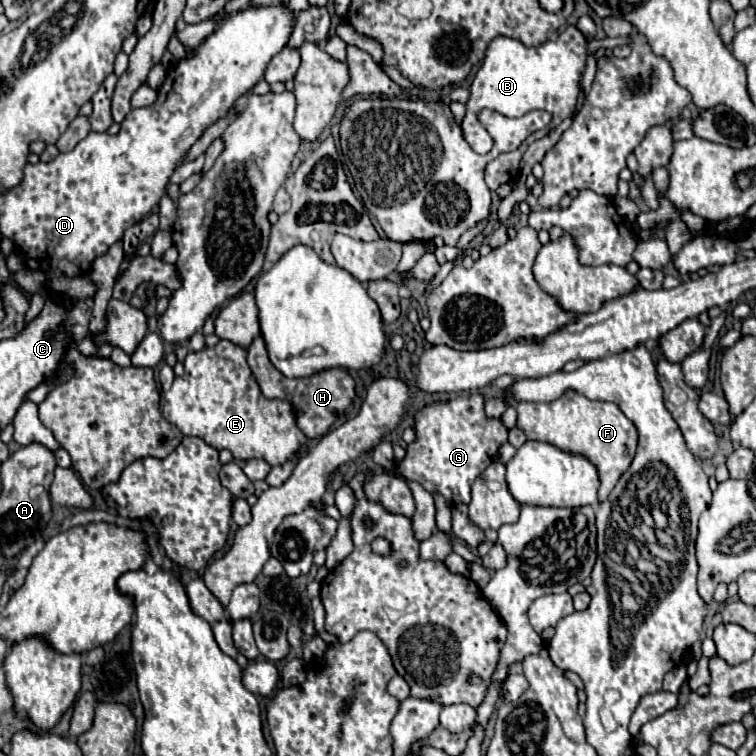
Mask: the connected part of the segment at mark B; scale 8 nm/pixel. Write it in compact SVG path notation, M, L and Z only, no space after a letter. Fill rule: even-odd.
M568 26L568 30L562 32L556 40L548 40L534 48L528 48L522 42L508 38L508 36L498 36L490 42L486 56L482 60L482 66L472 80L470 98L466 102L466 116L462 120L464 134L468 134L468 136L474 134L472 138L468 138L468 142L476 144L478 126L474 126L474 124L478 124L476 114L482 108L496 110L510 118L524 116L530 110L548 110L552 114L552 122L548 128L532 134L528 140L524 140L524 144L518 150L500 154L486 166L486 184L490 190L496 190L500 184L512 182L520 172L520 158L526 152L526 148L534 140L546 136L544 134L548 134L566 116L570 116L576 110L578 92L580 92L578 86L580 86L580 76L582 76L584 68L586 68L586 40L584 40L582 32L576 30L576 26Z

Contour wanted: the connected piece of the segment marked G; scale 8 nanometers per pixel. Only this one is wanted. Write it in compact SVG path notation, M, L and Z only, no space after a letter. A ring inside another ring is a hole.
M466 394L422 406L414 414L416 440L408 444L398 474L406 480L418 480L432 494L440 492L448 504L468 504L472 482L496 460L500 446L508 442L508 428L500 418L488 418L484 404L484 394Z

